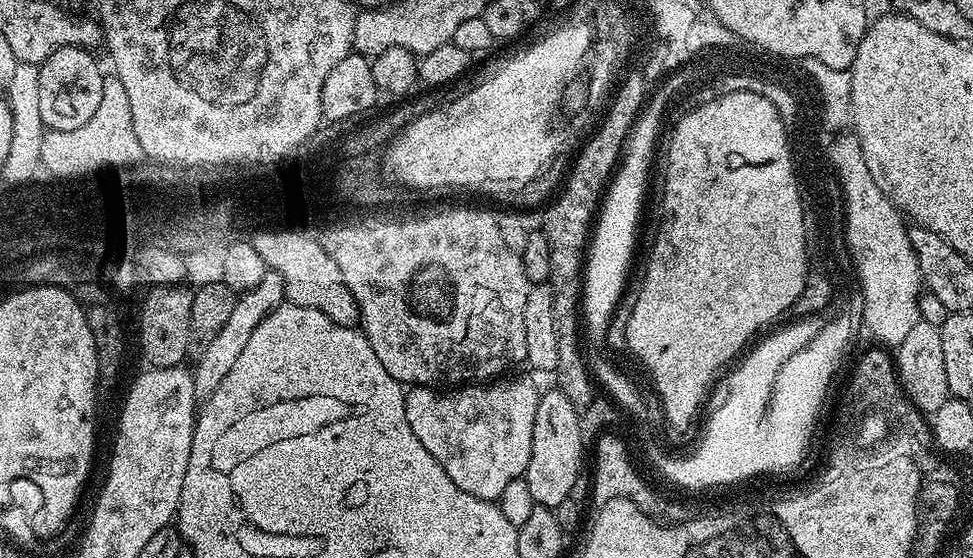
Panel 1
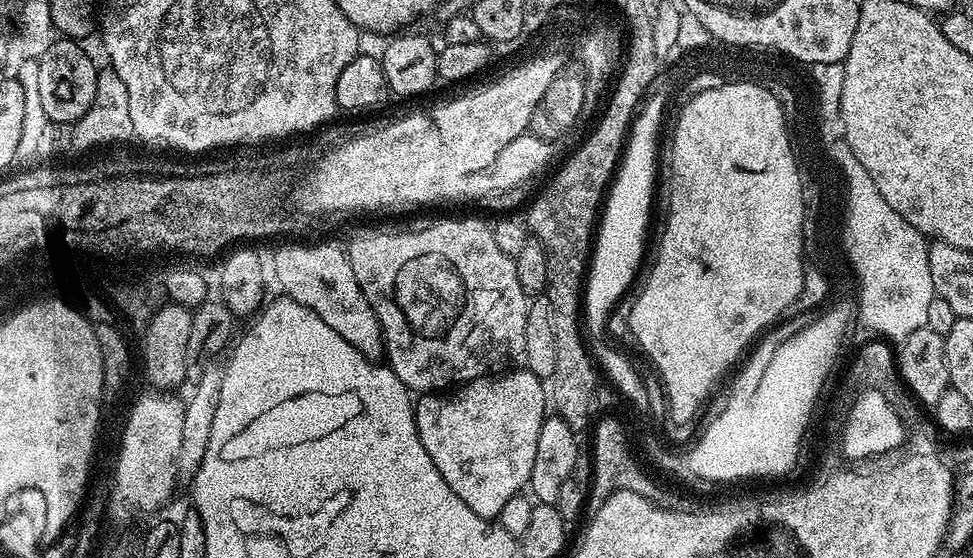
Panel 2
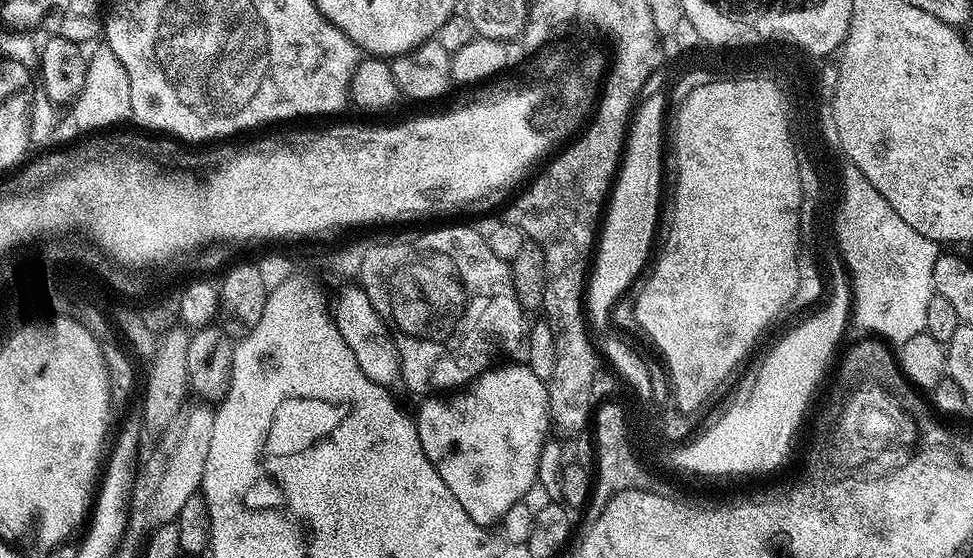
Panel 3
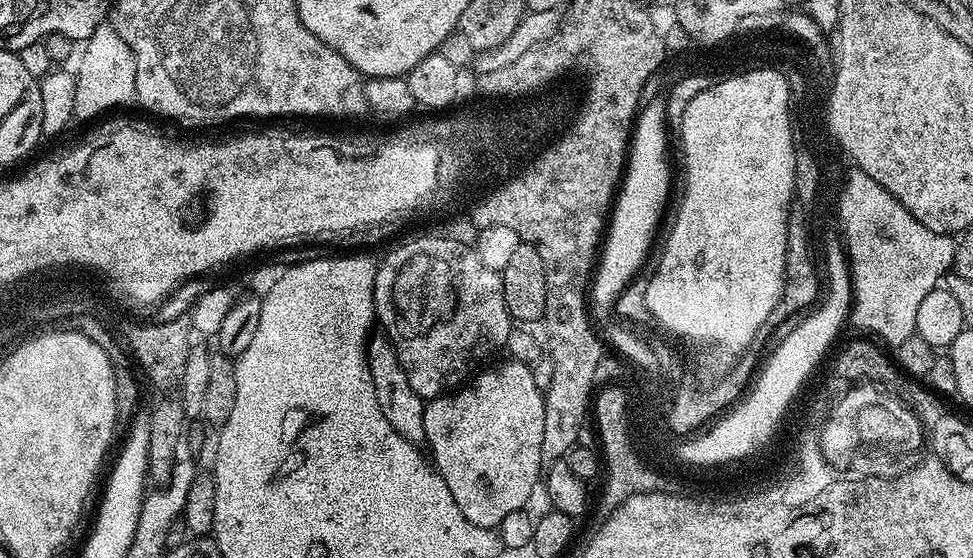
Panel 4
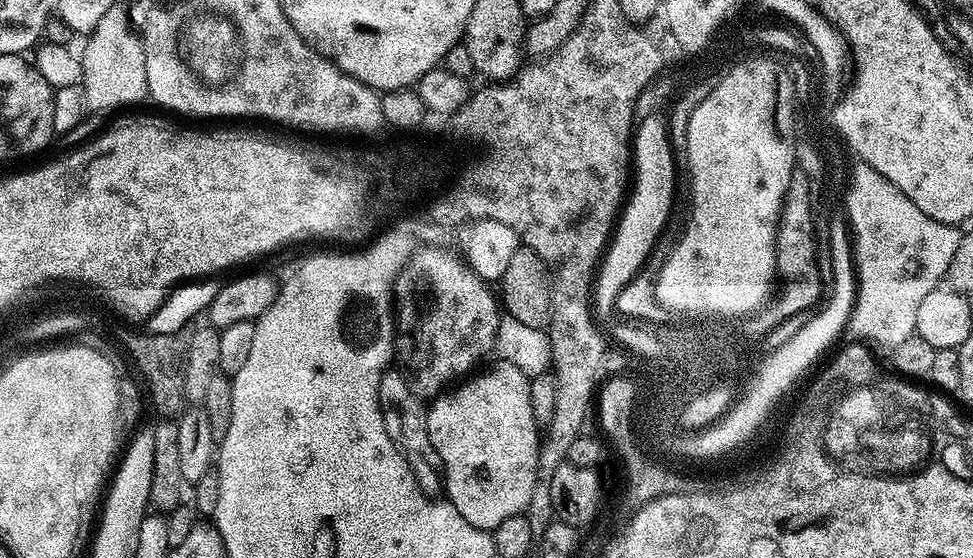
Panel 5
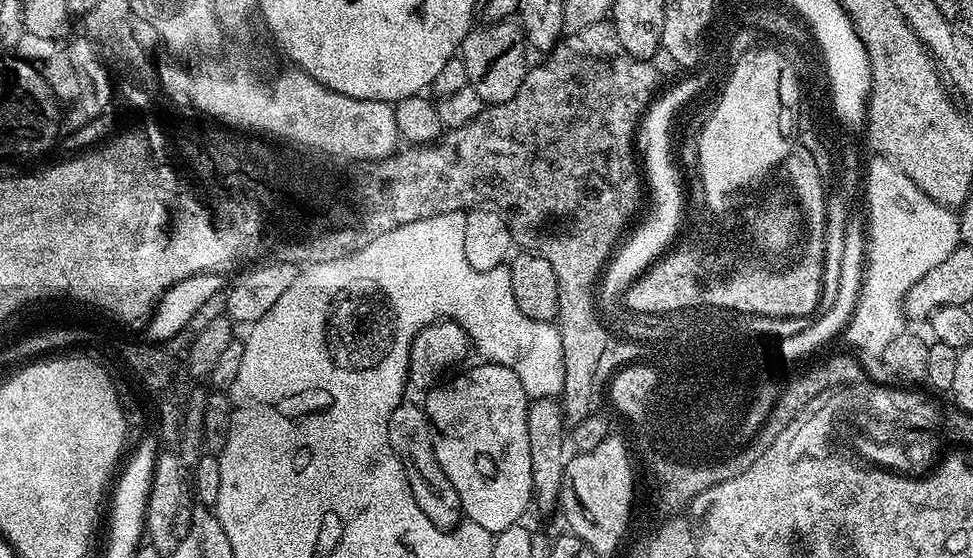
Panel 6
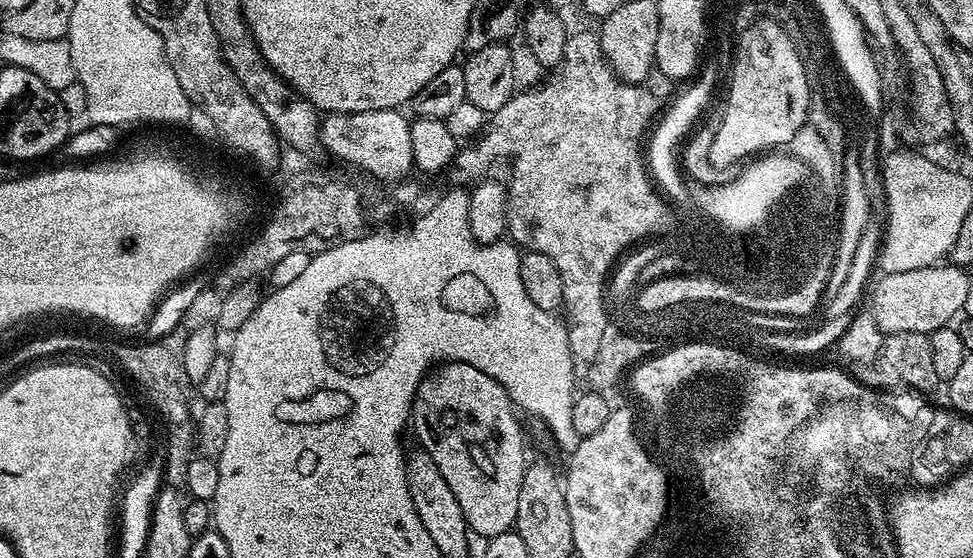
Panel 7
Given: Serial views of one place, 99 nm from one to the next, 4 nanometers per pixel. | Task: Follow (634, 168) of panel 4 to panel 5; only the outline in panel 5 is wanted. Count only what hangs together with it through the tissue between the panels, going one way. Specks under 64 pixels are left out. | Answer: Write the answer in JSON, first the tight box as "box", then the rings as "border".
{"box":[598,120,676,305],"border":[[[648,120],[646,129],[650,131],[650,136],[644,136],[642,134],[642,127],[640,126],[640,138],[638,138],[638,159],[640,162],[640,175],[634,178],[632,186],[637,188],[638,194],[629,193],[624,206],[628,210],[624,222],[622,222],[622,230],[620,234],[613,234],[611,240],[614,242],[614,250],[606,250],[610,256],[608,260],[608,266],[604,268],[604,274],[602,274],[602,282],[600,282],[600,296],[598,303],[610,302],[616,305],[617,298],[624,289],[643,269],[642,264],[649,259],[654,248],[657,246],[657,240],[665,230],[667,222],[669,220],[670,211],[674,207],[673,196],[676,196],[676,183],[675,183],[675,160],[673,155],[672,144],[669,144],[669,137],[665,135],[662,129],[657,128],[658,120]]]}

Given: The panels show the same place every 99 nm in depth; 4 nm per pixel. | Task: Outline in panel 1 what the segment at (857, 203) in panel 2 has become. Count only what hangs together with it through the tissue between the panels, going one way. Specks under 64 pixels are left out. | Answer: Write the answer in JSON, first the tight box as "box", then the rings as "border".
{"box":[826,134,922,346],"border":[[[854,134],[844,135],[831,137],[826,155],[830,162],[840,167],[839,172],[848,193],[851,240],[857,259],[860,259],[860,265],[854,268],[854,272],[860,276],[858,292],[864,298],[862,319],[872,331],[876,339],[873,341],[884,346],[895,346],[920,320],[922,281],[918,258],[914,254],[914,246],[910,246],[909,225],[900,209],[895,208],[882,190],[878,190],[878,182],[874,182],[874,177],[870,175],[866,158],[862,158],[858,138]]]}

